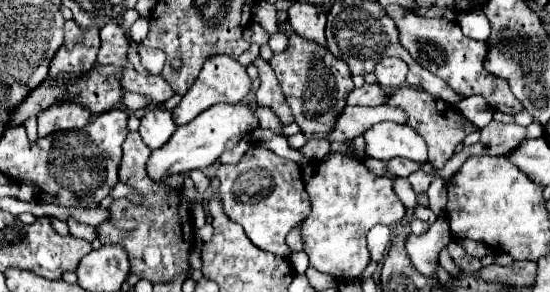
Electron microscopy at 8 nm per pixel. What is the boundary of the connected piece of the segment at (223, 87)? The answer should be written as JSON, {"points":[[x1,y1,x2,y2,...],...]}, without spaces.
{"points":[[215,55,209,57,199,73,199,77,195,79,193,87,185,93,185,97,181,99,181,103,173,109,173,121,177,125,185,125,189,121,193,121,199,113,203,113,205,109,209,109,215,103,239,103,243,101,243,97,251,91,251,77,247,75,245,67,231,59,229,55]]}

